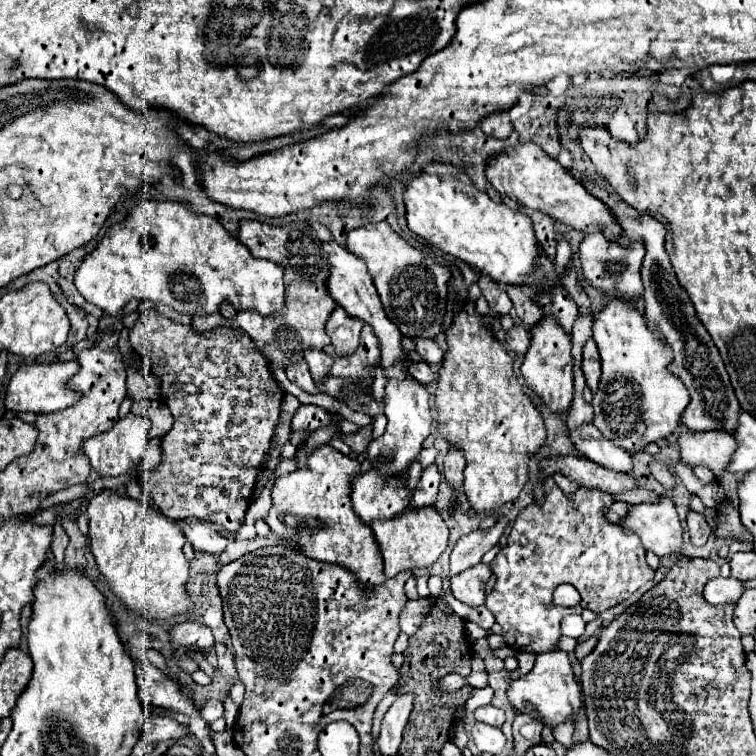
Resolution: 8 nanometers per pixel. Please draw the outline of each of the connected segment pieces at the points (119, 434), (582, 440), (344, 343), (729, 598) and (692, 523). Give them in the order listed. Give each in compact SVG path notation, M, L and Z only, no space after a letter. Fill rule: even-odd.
M128 413L110 431L104 431L104 433L98 433L94 437L84 439L82 451L88 455L92 467L102 477L116 477L116 475L126 473L134 463L140 461L140 457L146 449L146 443L148 443L148 433L150 433L150 419L146 415Z
M586 423L580 425L574 431L568 431L568 439L572 441L574 449L580 451L584 457L588 457L590 461L620 471L620 473L628 473L632 471L632 459L630 455L616 447L612 441L608 441L594 423Z
M334 309L334 313L326 321L326 333L332 343L324 349L330 357L346 357L354 353L360 339L362 321L354 321L354 317L346 317L342 309Z
M716 577L704 585L704 599L708 603L734 603L740 599L742 591L742 581L734 581L732 577Z
M696 511L688 513L688 529L690 529L690 541L694 545L704 545L708 541L710 527L700 513L696 513Z

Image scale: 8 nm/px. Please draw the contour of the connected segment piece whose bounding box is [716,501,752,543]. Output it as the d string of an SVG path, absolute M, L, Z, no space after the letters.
M726 501L720 505L720 515L718 515L718 529L716 529L716 535L718 537L738 537L746 543L752 543L752 537L750 533L742 527L740 523L740 515L738 511Z

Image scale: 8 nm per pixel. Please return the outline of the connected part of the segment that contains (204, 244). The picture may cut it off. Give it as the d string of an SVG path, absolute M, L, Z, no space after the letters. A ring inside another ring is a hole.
M141 199L124 221L114 223L98 241L96 249L88 253L74 275L76 289L96 307L108 315L116 315L132 297L164 303L180 313L200 315L216 313L222 301L234 303L236 309L258 309L262 315L274 315L284 303L284 267L250 255L250 249L230 235L218 219L194 213L180 201Z

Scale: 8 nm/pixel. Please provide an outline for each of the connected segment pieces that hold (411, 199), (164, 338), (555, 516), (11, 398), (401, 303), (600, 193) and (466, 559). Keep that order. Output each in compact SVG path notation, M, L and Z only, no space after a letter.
M430 161L418 177L410 179L404 187L404 205L406 205L406 221L408 229L416 235L424 237L428 243L440 247L442 251L462 259L470 267L474 267L478 273L490 275L498 285L522 285L524 279L534 271L534 261L538 255L538 243L534 237L532 221L528 215L524 215L518 209L510 209L504 203L494 203L486 191L480 191L464 169L442 163L442 161Z
M156 309L140 315L130 331L130 345L136 353L150 361L152 373L160 379L164 403L174 417L170 433L162 437L160 463L140 479L144 493L152 499L154 507L174 521L196 517L222 525L228 531L238 531L250 505L260 463L268 455L270 439L278 425L280 405L284 399L284 391L274 381L266 357L242 329L216 327L212 331L198 333L192 325L180 325L162 317Z
M552 479L544 483L546 501L544 505L528 505L512 525L506 545L490 563L492 573L496 575L494 591L486 597L486 607L496 617L496 623L502 627L502 635L510 649L516 653L548 653L556 649L560 639L560 621L568 613L578 613L578 607L558 607L552 603L552 593L558 585L570 583L580 593L580 607L602 613L622 601L626 601L634 591L654 579L654 569L648 567L644 557L644 547L634 533L626 531L622 525L614 525L604 517L606 507L614 501L608 493L596 489L580 489L572 495L564 495Z
M54 361L54 363L32 363L32 365L20 365L18 371L10 377L6 387L4 405L10 411L32 411L32 413L50 413L70 407L78 393L66 389L66 381L78 371L76 361Z
M386 221L352 229L346 237L346 249L366 261L386 317L402 331L402 335L434 339L436 329L442 329L446 313L446 279L450 279L448 267L438 263L428 265L422 251L408 245Z
M582 179L582 185L592 193L596 199L600 199L614 215L618 225L623 229L616 241L623 247L629 247L632 241L644 239L646 243L646 257L642 261L642 283L644 283L644 301L646 301L646 317L652 327L658 327L662 335L666 337L666 343L674 349L674 361L670 365L670 371L676 373L686 389L690 391L690 403L686 411L682 413L682 423L690 431L712 431L712 429L726 429L732 431L738 419L738 399L734 397L734 389L730 385L728 373L724 369L722 357L710 339L708 331L704 329L702 321L696 317L694 305L690 297L686 295L684 287L678 283L676 273L670 265L668 253L664 249L664 237L666 227L652 219L650 215L640 215L636 209L626 205L622 199L616 199L614 193L604 191L590 179Z
M500 515L494 527L476 529L476 531L460 537L456 547L450 553L450 575L460 573L462 569L468 569L470 565L476 565L482 559L482 555L500 541L508 523L510 523L508 517Z

